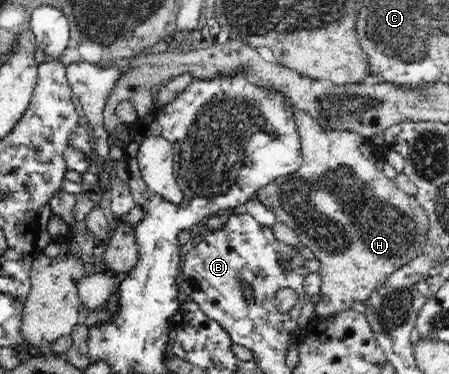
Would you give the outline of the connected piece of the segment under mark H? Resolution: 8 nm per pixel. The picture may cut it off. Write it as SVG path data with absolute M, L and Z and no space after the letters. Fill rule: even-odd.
M295 109L293 116L303 163L289 177L278 178L259 189L255 199L275 214L276 222L285 223L293 229L301 245L309 247L315 259L321 262L318 273L322 298L314 304L314 310L315 318L327 319L339 315L339 311L351 309L357 301L366 305L377 285L385 283L389 275L423 255L429 220L416 197L400 190L395 179L389 179L383 174L385 161L376 141L351 131L327 129L306 111Z

